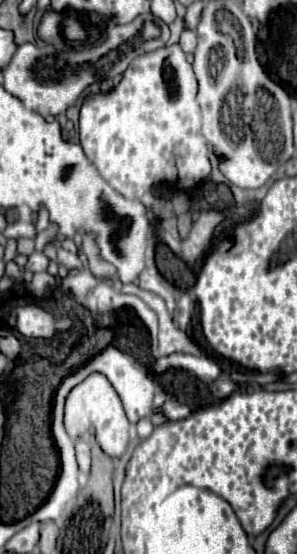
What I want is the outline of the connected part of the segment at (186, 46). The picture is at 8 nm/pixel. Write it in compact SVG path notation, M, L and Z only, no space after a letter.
M183 29L183 33L181 33L181 49L185 53L193 53L195 45L197 45L197 33L193 29Z

